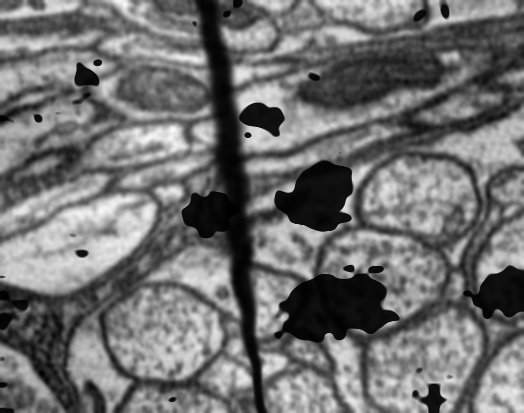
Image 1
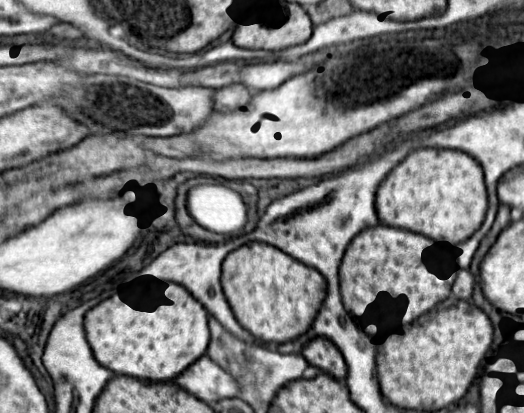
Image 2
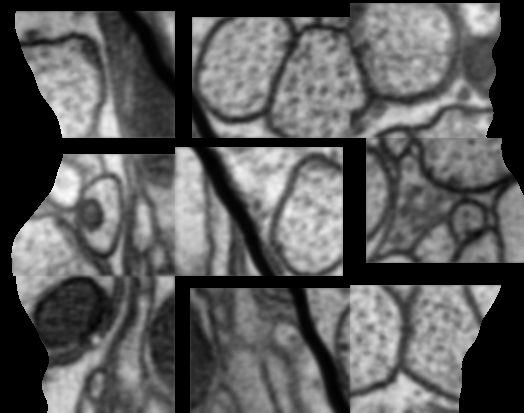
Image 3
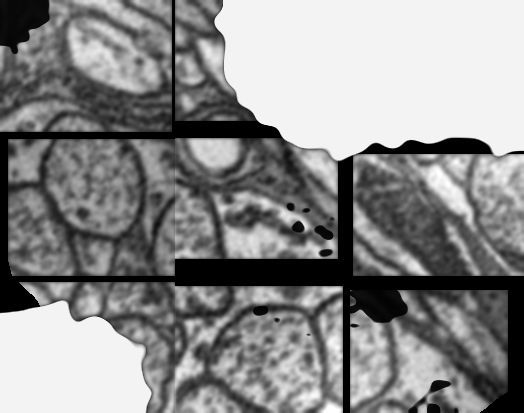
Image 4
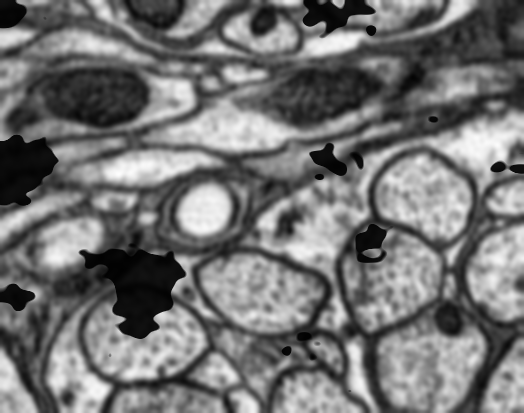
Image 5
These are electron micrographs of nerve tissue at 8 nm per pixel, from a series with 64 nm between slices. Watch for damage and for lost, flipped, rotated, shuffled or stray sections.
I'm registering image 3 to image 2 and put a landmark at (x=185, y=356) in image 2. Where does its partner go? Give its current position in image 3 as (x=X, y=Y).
(x=378, y=292)

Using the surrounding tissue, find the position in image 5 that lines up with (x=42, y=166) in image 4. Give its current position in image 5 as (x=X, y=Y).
(x=102, y=376)

